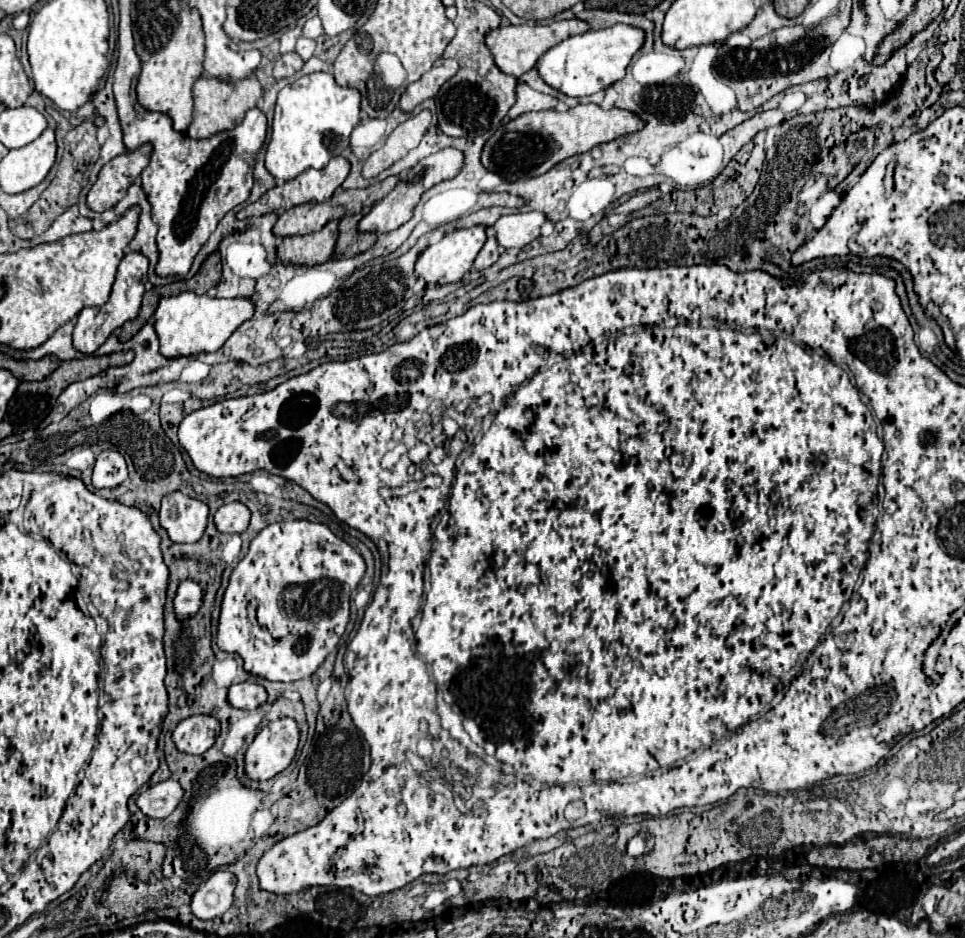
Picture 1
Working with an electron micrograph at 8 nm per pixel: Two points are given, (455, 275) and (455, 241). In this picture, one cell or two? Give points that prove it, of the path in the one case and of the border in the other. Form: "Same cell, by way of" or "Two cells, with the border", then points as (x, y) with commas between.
Same cell, by way of (461, 257)

